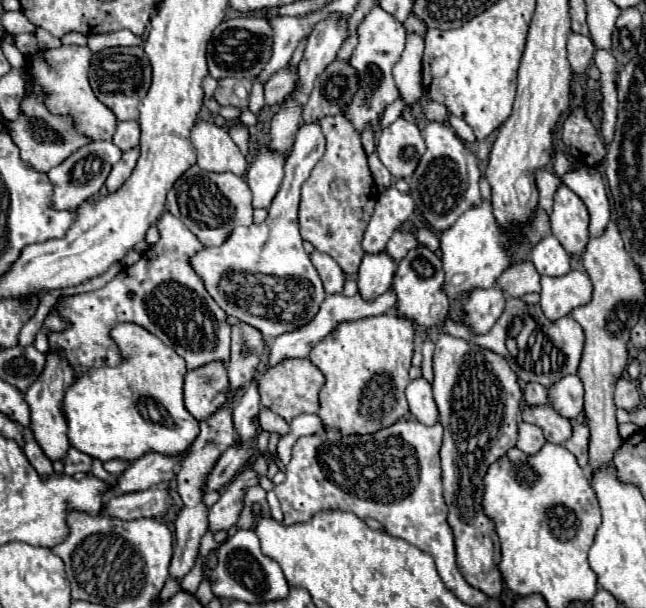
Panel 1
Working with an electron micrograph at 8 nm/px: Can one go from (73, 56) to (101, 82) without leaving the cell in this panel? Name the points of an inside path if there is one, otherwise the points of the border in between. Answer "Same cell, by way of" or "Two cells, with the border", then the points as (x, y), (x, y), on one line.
Two cells, with the border (94, 54), (89, 71), (93, 93), (95, 93), (95, 97), (105, 107), (109, 107), (113, 111), (118, 121)

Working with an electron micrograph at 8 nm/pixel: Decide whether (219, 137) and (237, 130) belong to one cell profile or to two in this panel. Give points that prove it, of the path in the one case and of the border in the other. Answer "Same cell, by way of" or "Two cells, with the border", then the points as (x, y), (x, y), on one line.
Two cells, with the border (228, 125), (229, 135), (231, 136), (231, 139), (235, 142), (235, 145), (239, 147), (239, 151), (241, 151), (241, 153), (245, 156)

